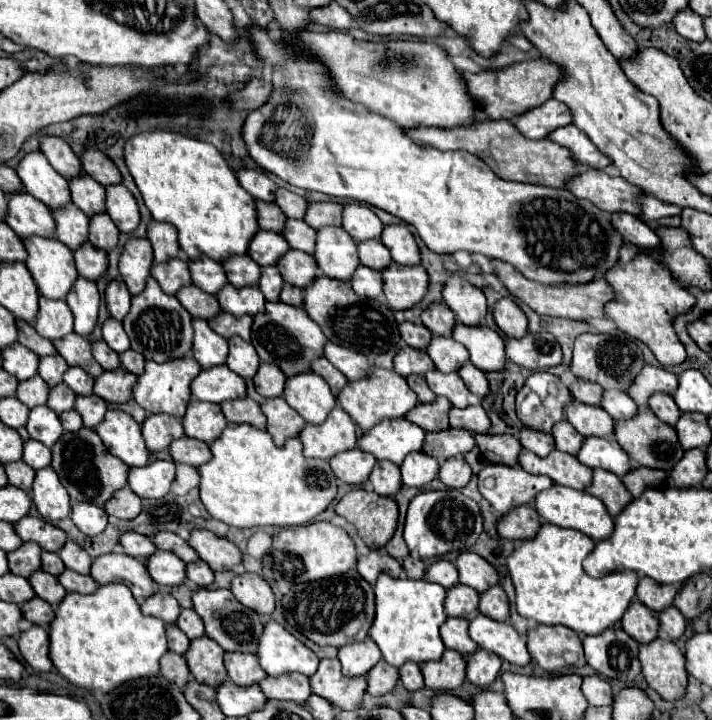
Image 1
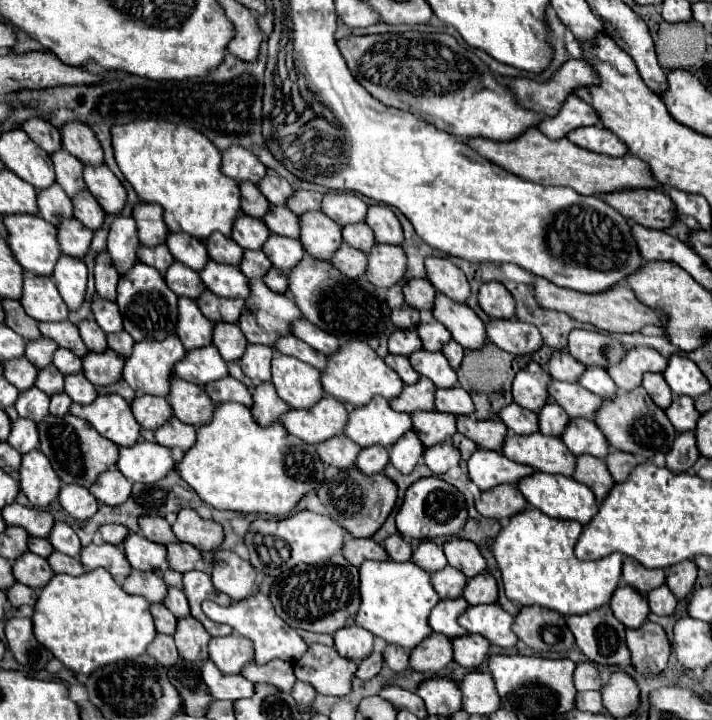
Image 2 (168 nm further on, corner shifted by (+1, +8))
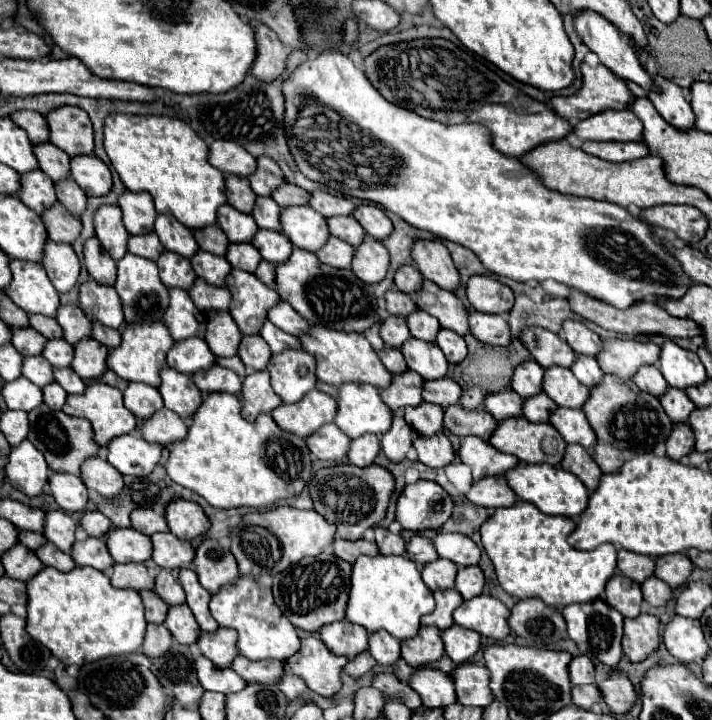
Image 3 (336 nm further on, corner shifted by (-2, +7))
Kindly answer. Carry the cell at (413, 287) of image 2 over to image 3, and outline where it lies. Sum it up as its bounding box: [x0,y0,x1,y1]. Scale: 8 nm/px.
[394,265,422,295]

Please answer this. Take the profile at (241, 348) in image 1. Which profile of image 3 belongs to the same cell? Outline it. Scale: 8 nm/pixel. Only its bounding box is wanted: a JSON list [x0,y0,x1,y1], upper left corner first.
[206,311,242,357]

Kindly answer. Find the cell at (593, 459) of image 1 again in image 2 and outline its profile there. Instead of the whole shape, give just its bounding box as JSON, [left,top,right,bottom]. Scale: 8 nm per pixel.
[561,420,611,458]

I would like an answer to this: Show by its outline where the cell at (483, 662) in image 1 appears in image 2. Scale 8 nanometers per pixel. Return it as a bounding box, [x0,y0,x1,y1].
[453,634,489,670]

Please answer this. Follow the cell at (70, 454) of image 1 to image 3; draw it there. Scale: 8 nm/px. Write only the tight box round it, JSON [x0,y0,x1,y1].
[28,403,100,475]

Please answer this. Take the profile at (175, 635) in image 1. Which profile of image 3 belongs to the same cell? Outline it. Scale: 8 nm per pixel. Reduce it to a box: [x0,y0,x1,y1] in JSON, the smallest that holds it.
[138,589,168,623]

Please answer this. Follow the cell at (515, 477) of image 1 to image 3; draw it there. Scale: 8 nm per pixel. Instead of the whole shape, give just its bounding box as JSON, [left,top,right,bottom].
[458,435,518,481]

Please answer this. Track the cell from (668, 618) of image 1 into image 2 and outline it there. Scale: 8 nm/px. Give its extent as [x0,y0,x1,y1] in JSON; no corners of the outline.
[647,586,677,616]

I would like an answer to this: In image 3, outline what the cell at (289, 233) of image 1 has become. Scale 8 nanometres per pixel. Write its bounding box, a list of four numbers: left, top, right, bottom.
[250,197,282,231]

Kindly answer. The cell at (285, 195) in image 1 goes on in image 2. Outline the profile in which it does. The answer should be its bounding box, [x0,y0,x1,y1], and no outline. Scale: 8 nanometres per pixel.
[259,170,293,206]

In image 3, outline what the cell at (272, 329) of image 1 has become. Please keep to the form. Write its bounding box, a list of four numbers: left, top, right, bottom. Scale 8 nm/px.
[226,269,280,335]

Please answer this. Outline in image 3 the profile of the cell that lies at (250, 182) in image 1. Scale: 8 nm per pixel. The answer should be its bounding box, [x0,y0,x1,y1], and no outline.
[208,141,256,175]

